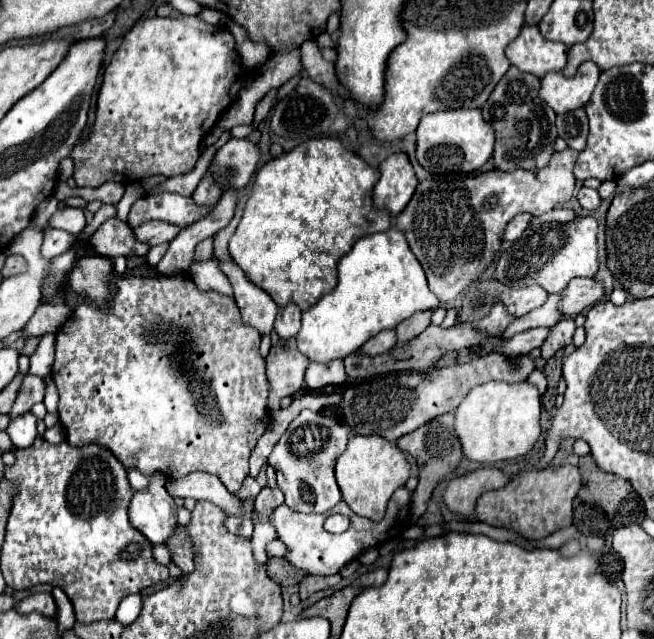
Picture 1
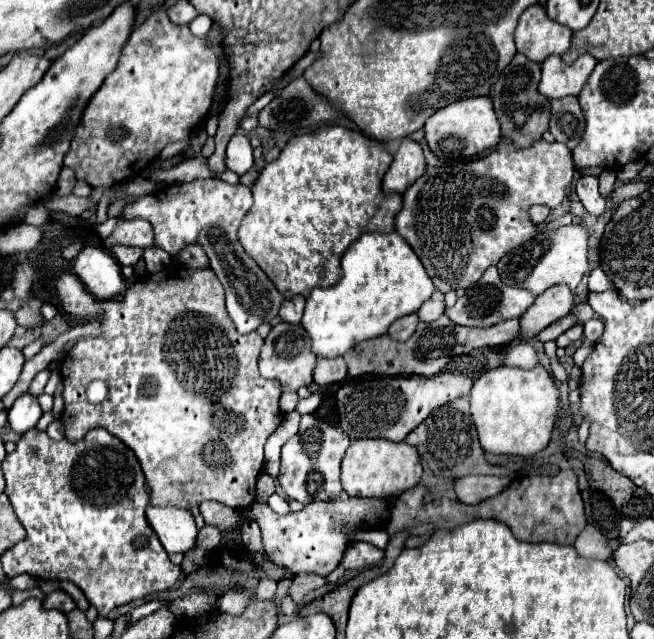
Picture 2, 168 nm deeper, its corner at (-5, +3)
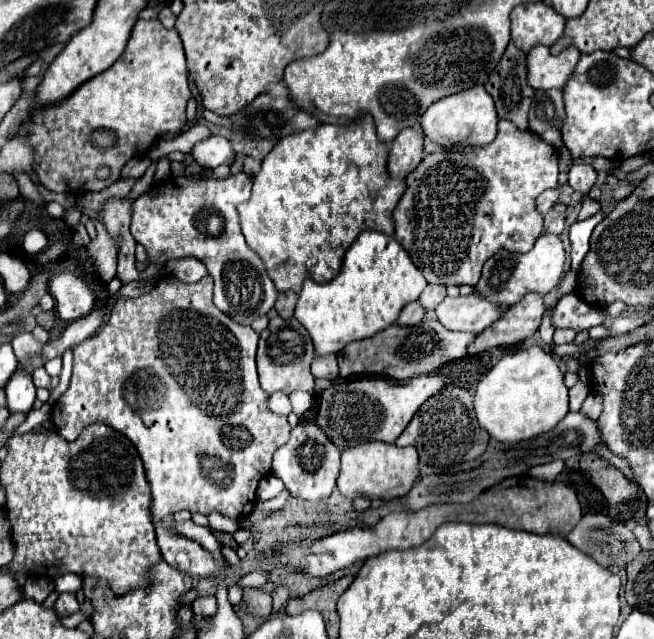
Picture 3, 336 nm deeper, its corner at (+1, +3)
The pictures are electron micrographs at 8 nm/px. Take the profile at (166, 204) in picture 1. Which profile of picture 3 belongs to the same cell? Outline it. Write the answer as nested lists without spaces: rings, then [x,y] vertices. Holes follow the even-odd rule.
[[[238,172],[236,176],[216,180],[216,178],[186,178],[180,176],[180,186],[174,180],[158,182],[154,184],[146,194],[138,196],[132,202],[132,222],[130,232],[136,242],[140,242],[146,248],[146,254],[152,264],[166,264],[168,260],[176,258],[196,258],[204,262],[208,268],[208,274],[214,278],[214,304],[224,314],[228,314],[238,324],[250,324],[252,320],[268,314],[270,308],[274,308],[278,290],[274,288],[264,262],[258,258],[254,250],[248,248],[242,232],[240,232],[240,220],[238,220],[238,204],[246,202],[250,198],[252,190],[252,178],[244,172]]]

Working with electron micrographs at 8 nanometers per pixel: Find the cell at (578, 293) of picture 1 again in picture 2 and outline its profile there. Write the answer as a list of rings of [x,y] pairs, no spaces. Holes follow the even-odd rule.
[[[558,284],[548,288],[544,294],[536,298],[536,304],[528,308],[528,312],[522,316],[522,328],[520,340],[530,340],[536,336],[536,332],[544,330],[548,324],[568,316],[574,310],[574,294],[568,286]]]

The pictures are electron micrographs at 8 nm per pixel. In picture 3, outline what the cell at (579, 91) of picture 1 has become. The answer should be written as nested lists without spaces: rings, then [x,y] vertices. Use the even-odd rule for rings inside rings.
[[[542,44],[534,46],[528,52],[528,84],[540,90],[562,88],[570,78],[578,58],[580,50],[574,46],[564,48],[556,56],[552,56],[550,50]]]

